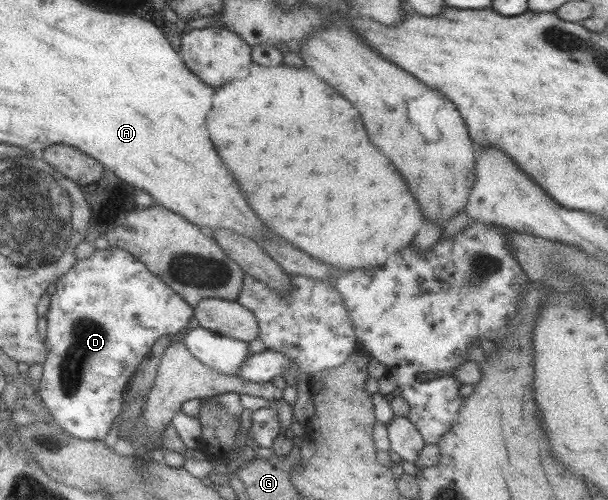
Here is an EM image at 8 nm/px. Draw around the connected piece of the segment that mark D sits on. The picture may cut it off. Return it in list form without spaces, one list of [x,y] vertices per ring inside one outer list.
[[[110,246],[106,250],[94,250],[89,258],[77,260],[76,264],[55,282],[55,290],[50,295],[49,300],[50,306],[48,313],[45,315],[47,325],[46,338],[43,341],[47,353],[43,362],[41,377],[36,382],[36,395],[52,416],[52,422],[56,423],[64,432],[80,440],[102,441],[108,434],[114,418],[121,414],[121,401],[128,388],[127,382],[132,379],[138,364],[148,356],[152,344],[158,338],[168,335],[172,336],[188,328],[189,320],[193,317],[193,308],[186,304],[184,299],[179,294],[176,294],[165,282],[162,282],[160,277],[152,274],[144,264],[132,257],[128,252]]]

